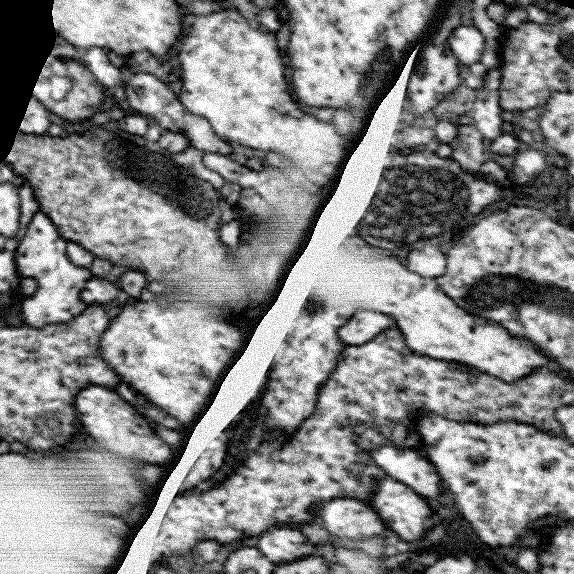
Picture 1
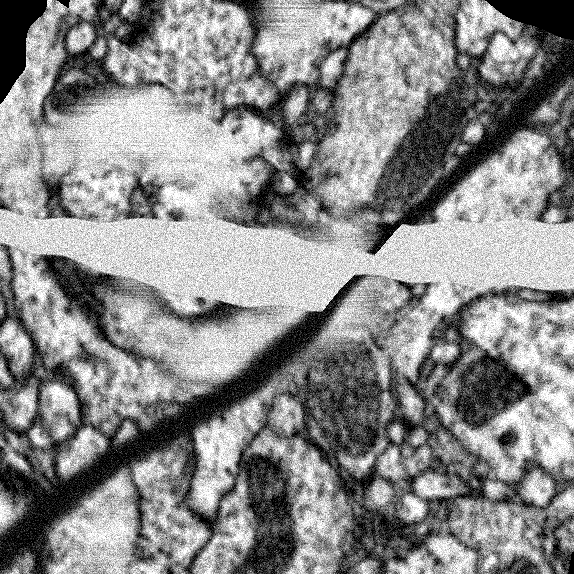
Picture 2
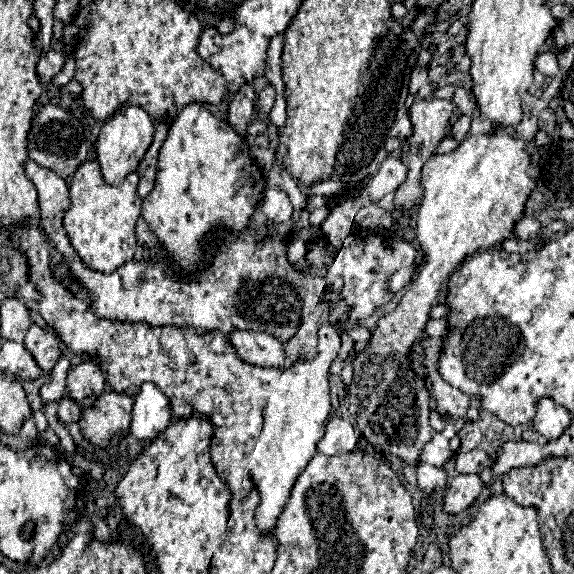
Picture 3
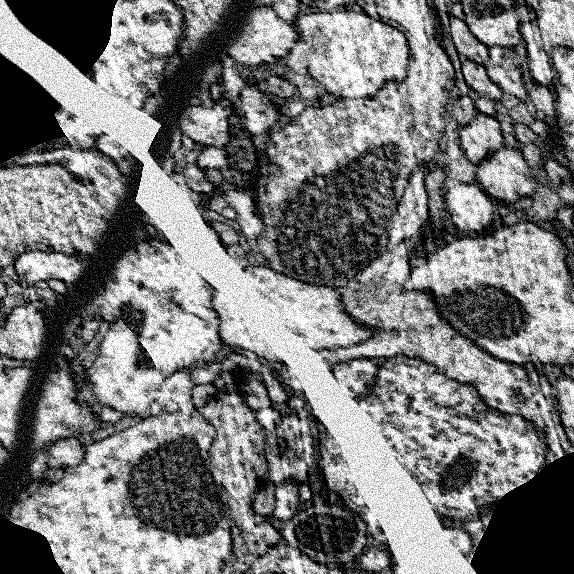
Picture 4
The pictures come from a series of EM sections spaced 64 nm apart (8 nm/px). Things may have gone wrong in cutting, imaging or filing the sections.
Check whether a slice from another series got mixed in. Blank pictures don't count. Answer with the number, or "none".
none

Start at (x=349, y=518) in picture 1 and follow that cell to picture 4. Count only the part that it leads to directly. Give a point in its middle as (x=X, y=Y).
(x=486, y=133)

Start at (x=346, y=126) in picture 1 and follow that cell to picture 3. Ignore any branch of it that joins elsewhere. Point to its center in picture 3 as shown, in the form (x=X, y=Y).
(x=435, y=329)

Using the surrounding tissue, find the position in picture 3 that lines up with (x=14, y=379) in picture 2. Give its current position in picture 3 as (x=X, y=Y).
(x=42, y=371)

